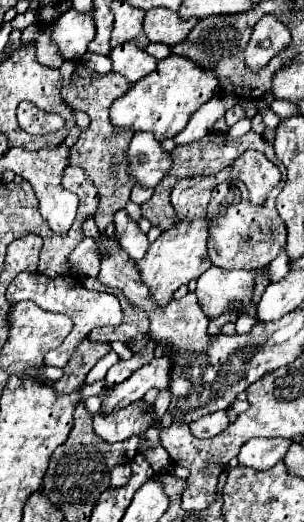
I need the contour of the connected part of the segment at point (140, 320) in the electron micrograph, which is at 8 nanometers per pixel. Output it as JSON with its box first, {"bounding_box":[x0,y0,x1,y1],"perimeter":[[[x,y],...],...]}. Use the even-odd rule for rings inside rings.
{"bounding_box":[89,292,149,352],"perimeter":[[[113,292],[122,298],[121,308],[123,308],[123,324],[121,326],[105,326],[105,328],[95,328],[89,338],[91,340],[97,340],[97,342],[127,342],[127,340],[133,340],[133,352],[141,350],[145,346],[145,332],[149,330],[149,320],[147,316],[143,314],[143,310],[139,310],[137,306],[133,306],[123,294],[119,292]]]}

